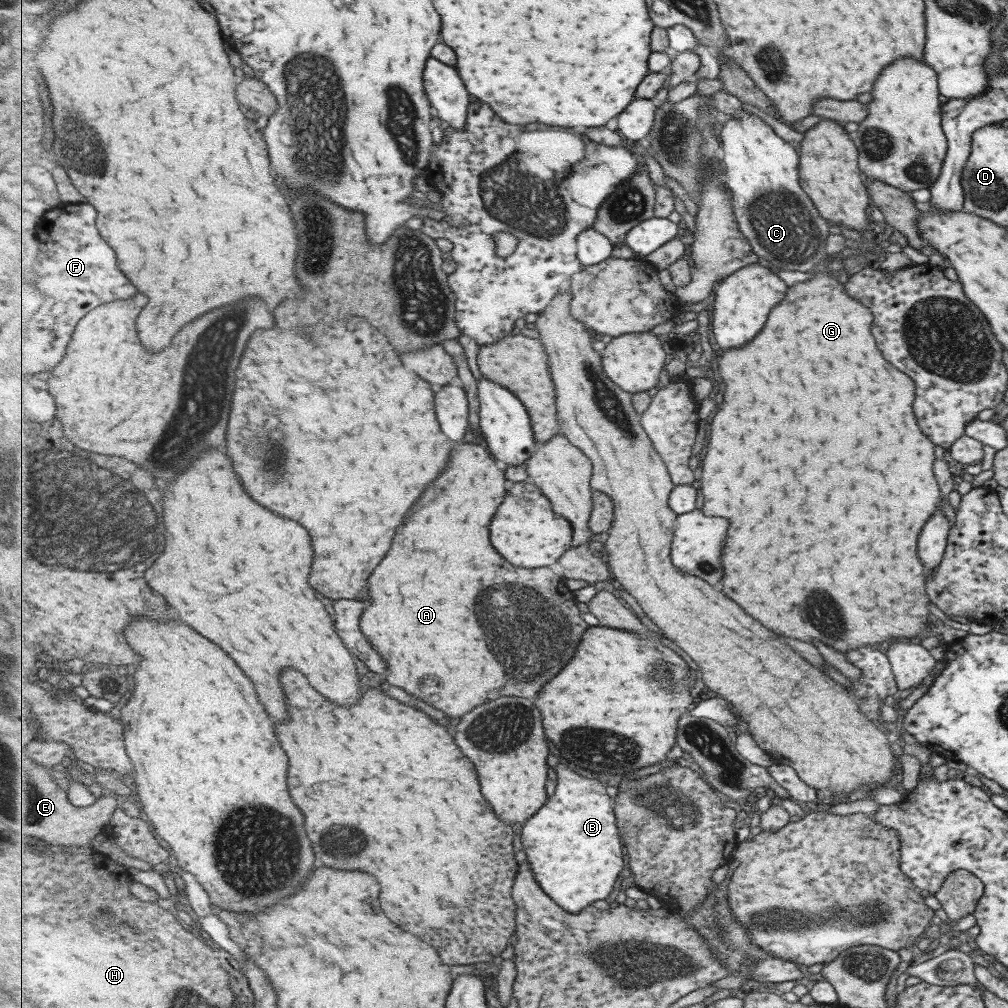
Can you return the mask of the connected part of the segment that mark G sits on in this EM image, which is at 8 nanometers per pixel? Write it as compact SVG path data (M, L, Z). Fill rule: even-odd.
M816 268L811 279L787 288L787 296L783 295L777 308L771 310L767 328L763 327L763 332L751 340L751 344L727 350L719 356L719 370L727 384L727 392L713 418L711 442L703 468L705 474L701 476L703 512L707 512L707 516L725 516L731 520L727 580L723 580L725 594L739 600L751 616L763 620L773 632L803 642L809 642L811 638L827 642L839 652L859 648L861 644L891 641L891 638L911 639L925 628L929 612L923 590L923 570L915 554L915 538L939 500L937 482L931 472L935 458L933 444L919 432L911 412L915 384L909 376L903 376L903 372L891 368L891 364L883 360L869 334L871 312L849 298L843 288L844 284L839 284L836 276ZM781 454L789 466L801 466L801 462L817 454L821 460L827 460L825 464L829 468L837 468L819 474L823 476L823 486L803 486L813 488L813 494L821 494L819 498L813 498L811 502L805 500L807 504L793 504L793 500L789 500L791 508L797 510L793 512L795 516L791 514L789 520L785 520L793 526L789 532L779 532ZM787 566L793 568L791 578L787 576ZM889 598L911 600L895 602Z

